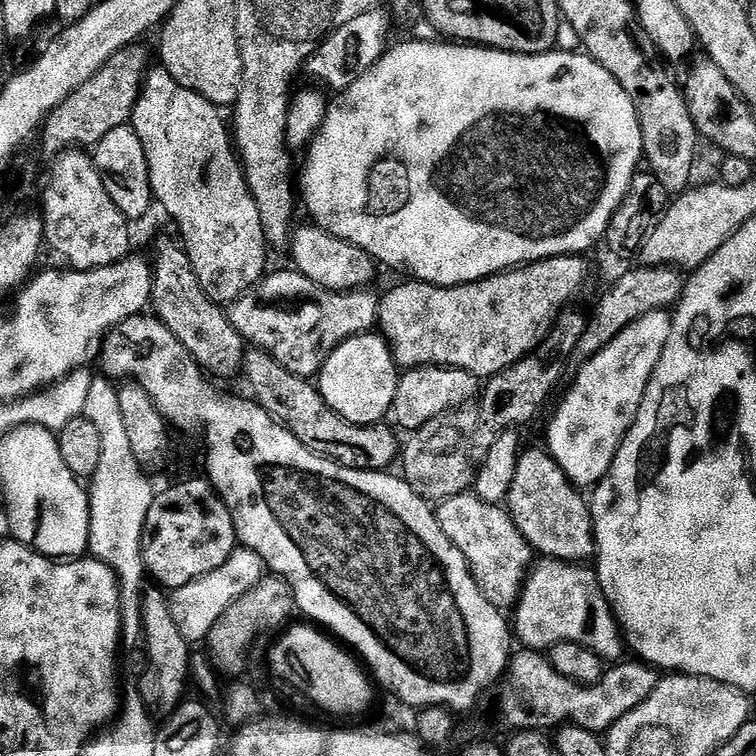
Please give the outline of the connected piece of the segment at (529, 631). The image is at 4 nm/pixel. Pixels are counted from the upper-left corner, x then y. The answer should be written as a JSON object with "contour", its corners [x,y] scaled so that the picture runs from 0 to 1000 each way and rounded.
{"contour":[[[716,739],[702,753],[685,798],[681,800],[680,841],[694,858],[726,860],[735,852],[766,852],[799,876],[827,872],[828,847],[810,811],[802,786],[796,786],[787,755],[778,757],[771,745],[751,746],[747,741]]]}

